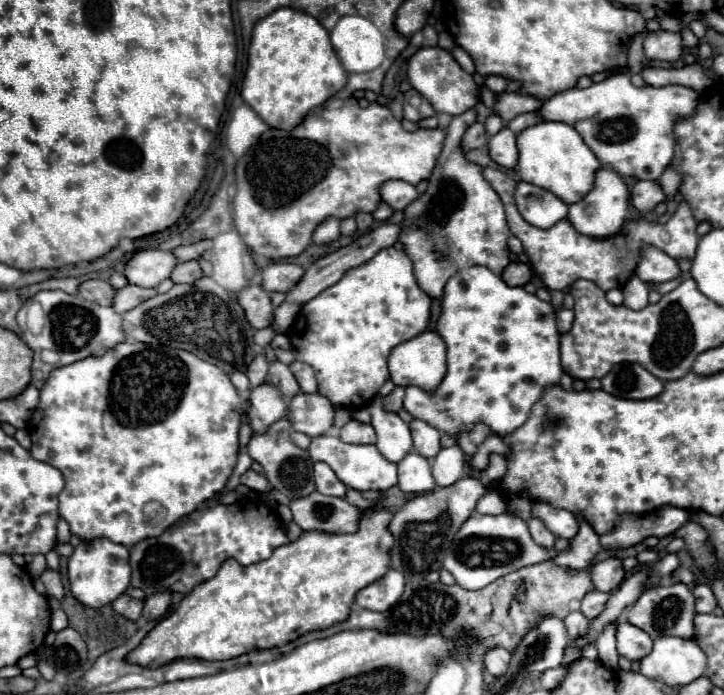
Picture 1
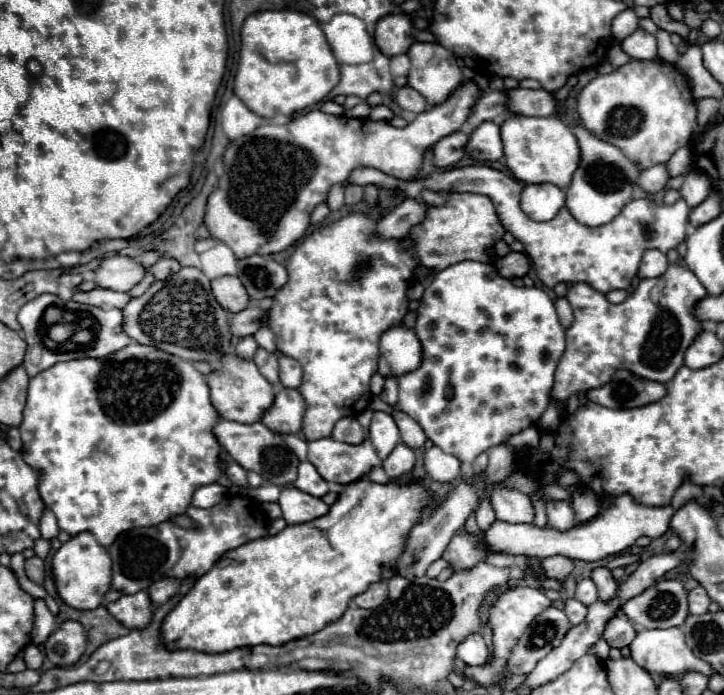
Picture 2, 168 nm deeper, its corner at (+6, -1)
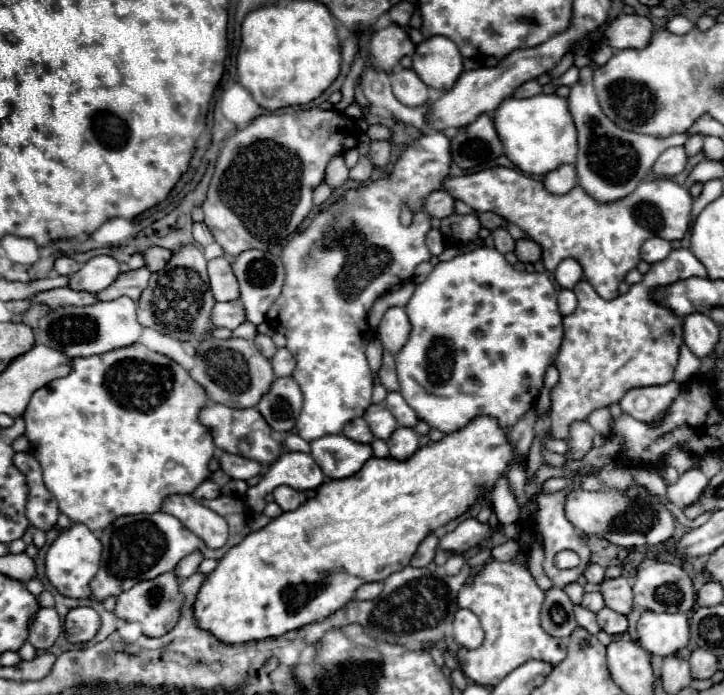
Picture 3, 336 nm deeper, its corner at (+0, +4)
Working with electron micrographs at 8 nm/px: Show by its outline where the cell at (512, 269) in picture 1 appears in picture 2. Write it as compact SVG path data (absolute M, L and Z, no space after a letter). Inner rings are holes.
M509 252L505 258L499 258L495 262L497 272L501 272L501 276L513 280L513 278L523 278L529 270L529 258L525 254L519 252Z

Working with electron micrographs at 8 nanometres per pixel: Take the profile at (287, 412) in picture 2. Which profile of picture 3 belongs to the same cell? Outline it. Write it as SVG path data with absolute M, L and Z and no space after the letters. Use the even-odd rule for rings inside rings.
M279 377L259 401L257 409L273 431L291 431L299 417L303 395L293 377Z

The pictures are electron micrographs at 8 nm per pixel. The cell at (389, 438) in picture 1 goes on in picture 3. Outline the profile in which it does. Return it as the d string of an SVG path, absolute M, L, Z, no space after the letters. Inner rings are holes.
M371 405L371 407L367 407L363 419L367 419L367 425L371 427L371 433L377 439L383 439L383 441L387 441L389 435L397 429L397 421L387 411L385 405Z

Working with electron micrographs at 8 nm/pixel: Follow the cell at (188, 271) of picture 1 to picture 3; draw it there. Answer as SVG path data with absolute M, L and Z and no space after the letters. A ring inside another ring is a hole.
M147 247L143 251L143 257L145 257L145 267L149 271L161 271L165 263L171 259L171 251L163 247Z

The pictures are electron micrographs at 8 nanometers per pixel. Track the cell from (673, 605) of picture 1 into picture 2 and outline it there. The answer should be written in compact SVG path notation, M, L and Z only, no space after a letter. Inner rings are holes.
M659 580L623 606L625 616L641 628L681 626L689 614L687 590L677 580Z

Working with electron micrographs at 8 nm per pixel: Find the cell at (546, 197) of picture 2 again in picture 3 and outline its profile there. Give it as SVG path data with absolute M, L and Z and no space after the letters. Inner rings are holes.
M563 165L557 167L555 171L545 175L545 187L551 193L563 195L567 191L571 191L577 185L577 175L575 175L575 165Z

